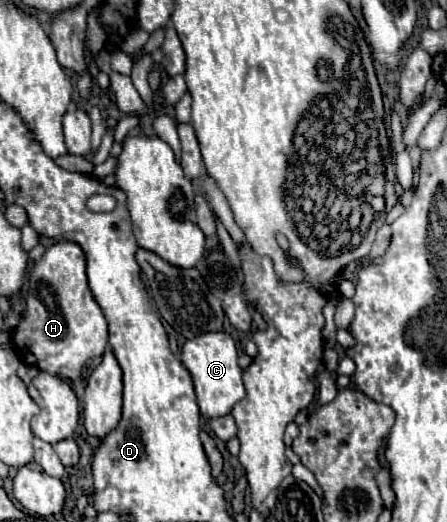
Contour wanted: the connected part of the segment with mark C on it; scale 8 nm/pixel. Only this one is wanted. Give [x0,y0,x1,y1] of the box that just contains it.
[182,331,246,417]

